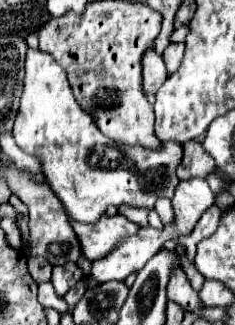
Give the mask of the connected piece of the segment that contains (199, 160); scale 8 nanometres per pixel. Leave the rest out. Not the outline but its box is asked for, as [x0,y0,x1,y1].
[178,141,214,181]

